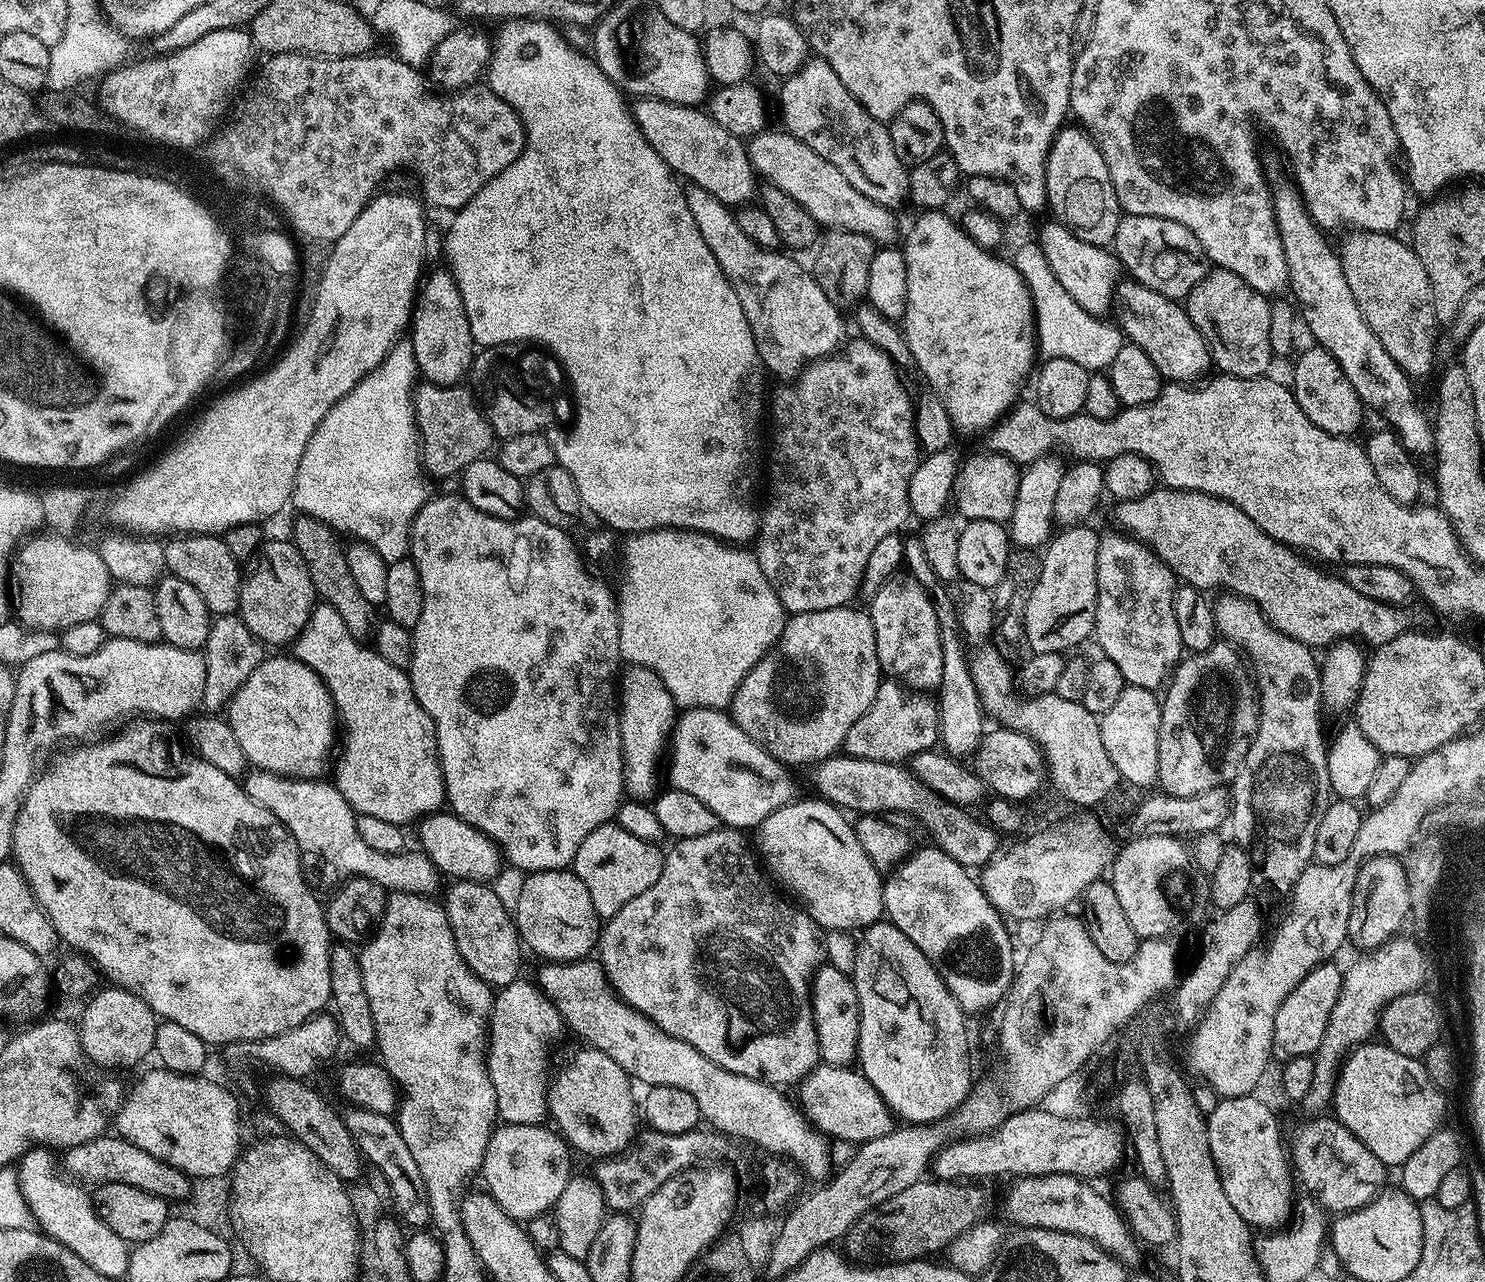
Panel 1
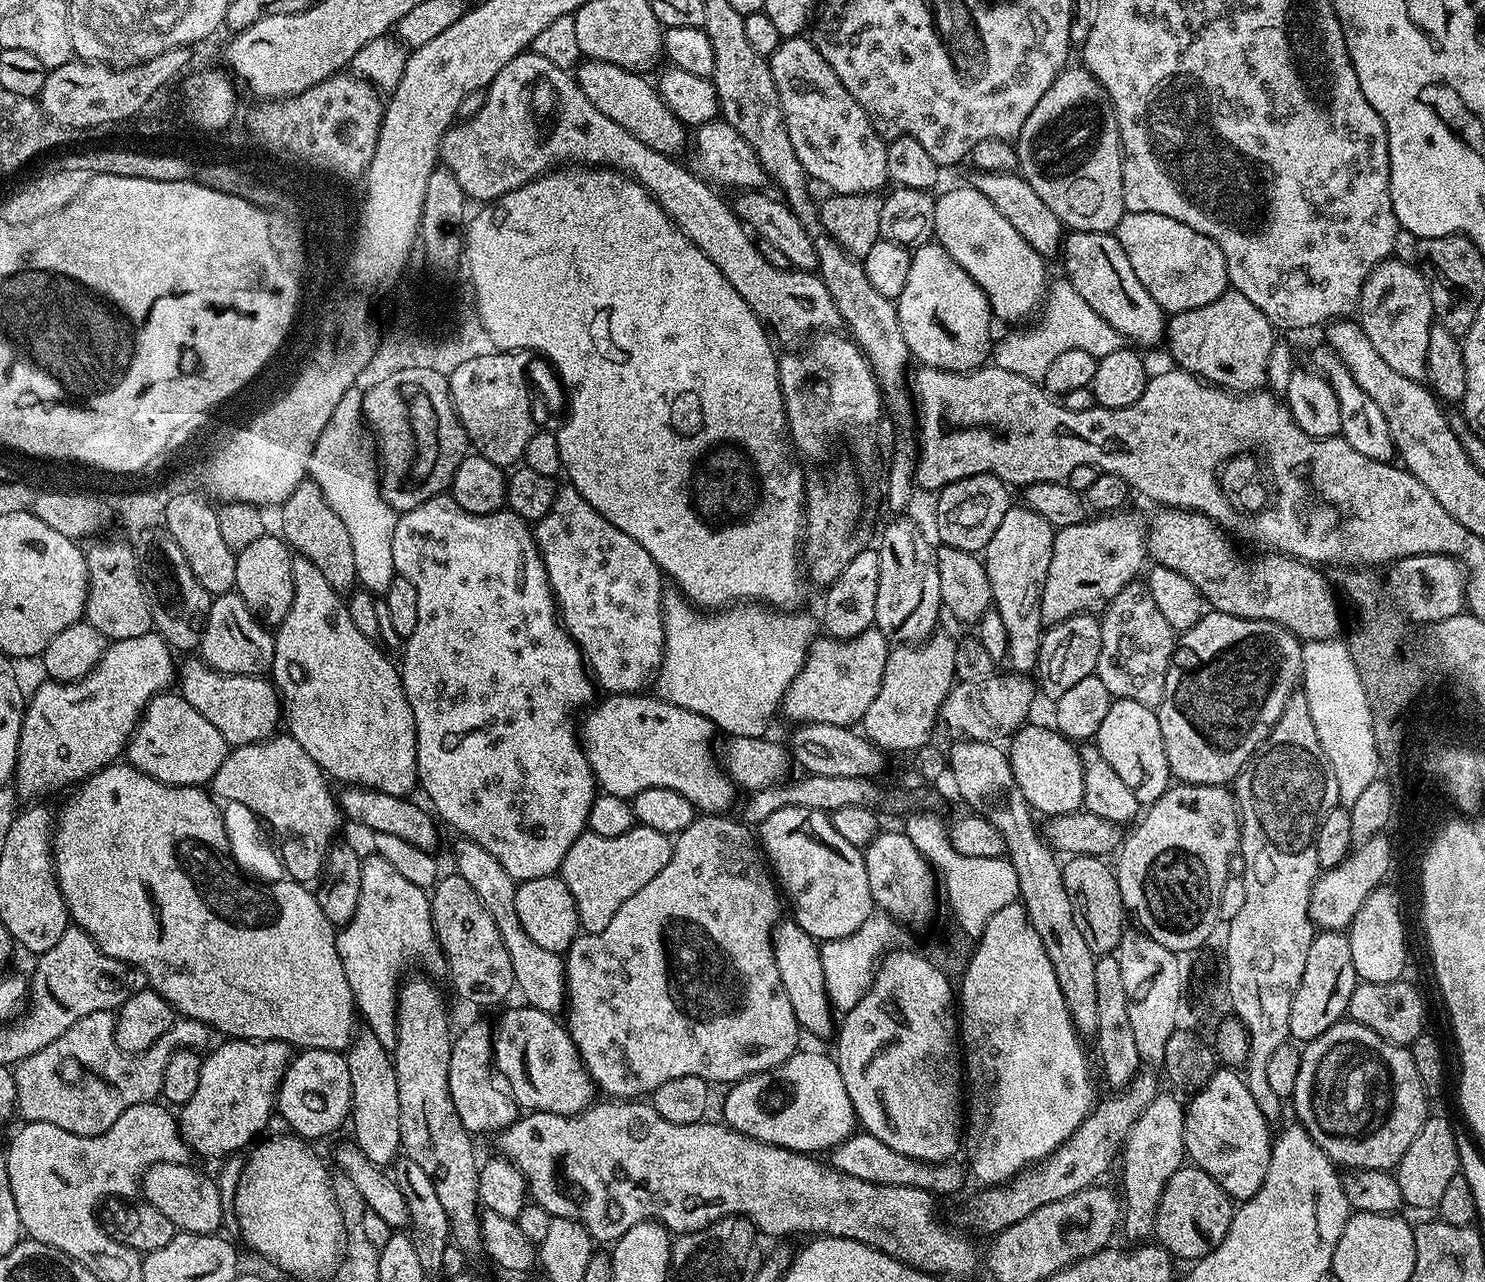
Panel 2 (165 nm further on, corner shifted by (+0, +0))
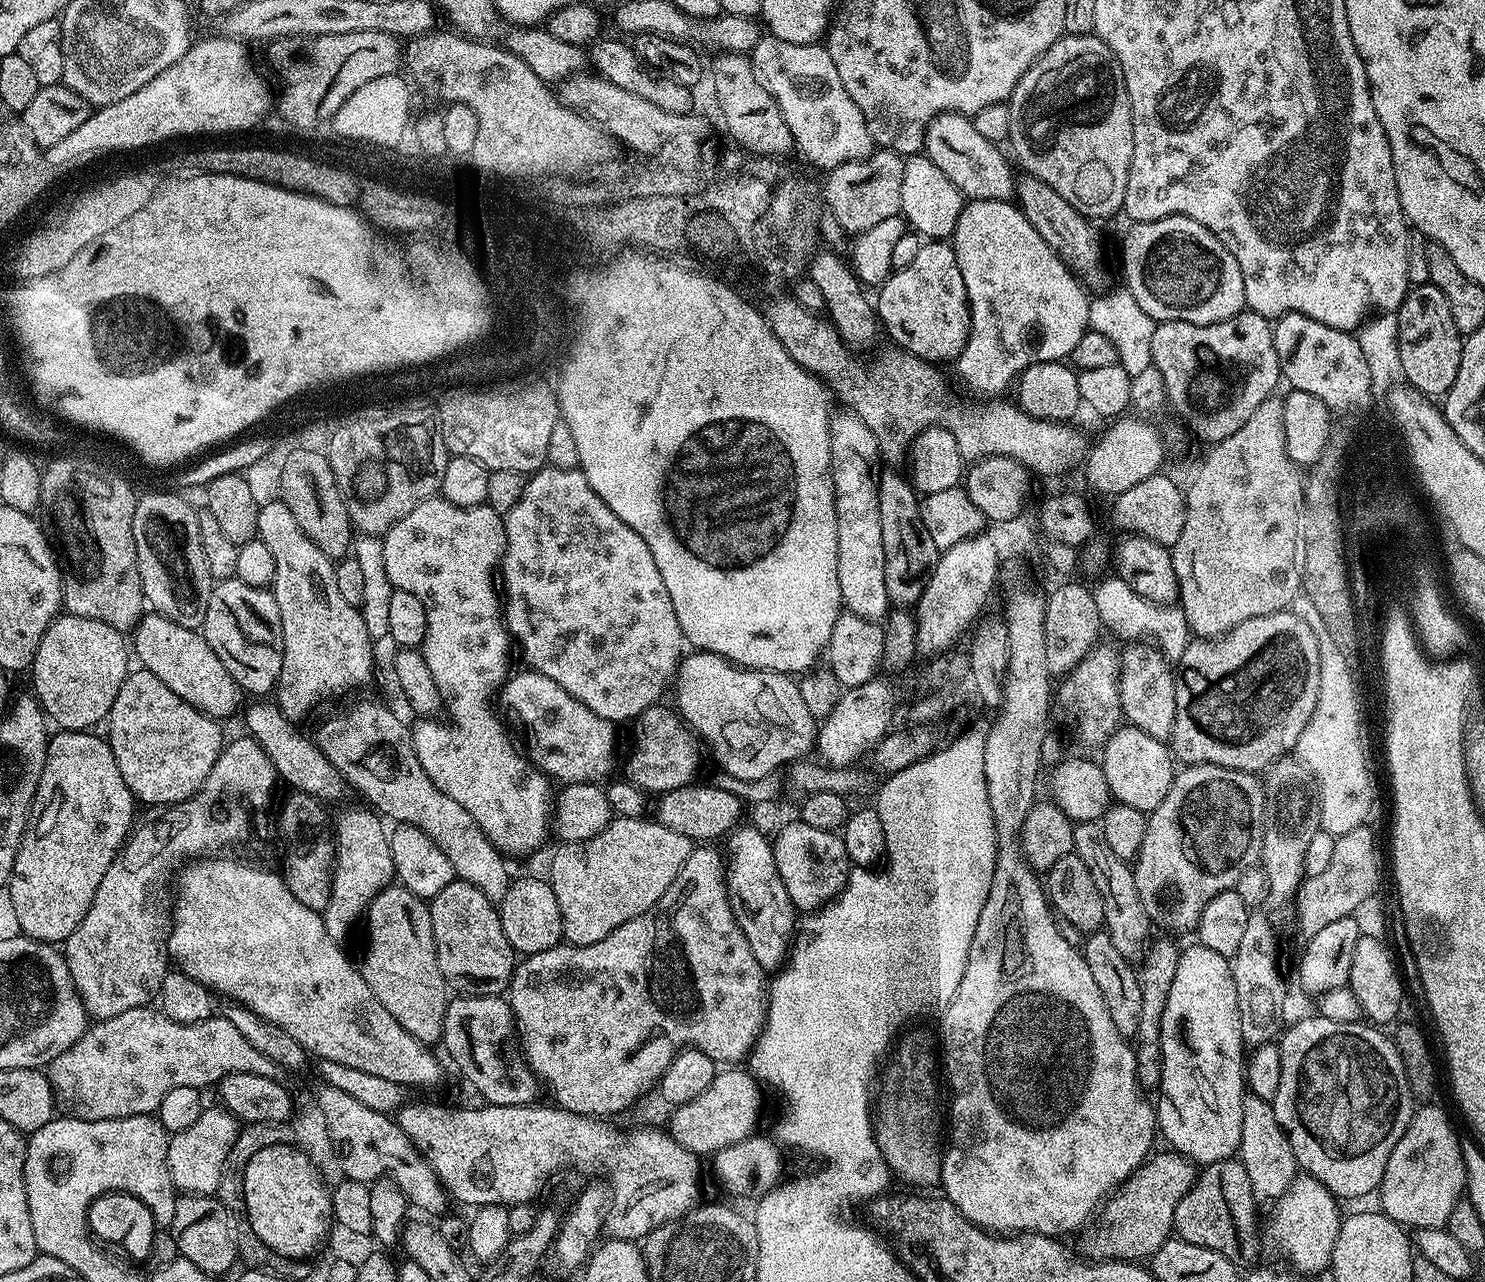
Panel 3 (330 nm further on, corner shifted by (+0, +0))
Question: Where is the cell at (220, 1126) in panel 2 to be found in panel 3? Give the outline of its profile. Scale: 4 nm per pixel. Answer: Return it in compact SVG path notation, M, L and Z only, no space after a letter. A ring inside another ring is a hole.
M220 1106L205 1107L198 1122L184 1131L169 1137L167 1148L168 1169L173 1185L183 1193L193 1195L213 1195L221 1180L226 1158L240 1135L241 1123L228 1109Z

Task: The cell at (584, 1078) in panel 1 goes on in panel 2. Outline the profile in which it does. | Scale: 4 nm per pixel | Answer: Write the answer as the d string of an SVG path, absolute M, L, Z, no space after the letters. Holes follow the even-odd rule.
M505 1007L500 1021L495 1021L492 1034L494 1068L502 1077L507 1091L512 1093L512 1099L524 1110L562 1114L563 1116L575 1116L576 1113L584 1111L597 1099L598 1089L592 1081L592 1075L589 1074L582 1062L580 1052L576 1049L576 1043L572 1040L572 1035L555 1015L544 1013L537 1008L519 1007Z

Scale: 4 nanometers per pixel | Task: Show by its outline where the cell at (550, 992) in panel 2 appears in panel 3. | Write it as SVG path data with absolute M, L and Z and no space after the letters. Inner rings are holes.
M360 704L357 708L350 709L345 716L336 716L333 720L326 721L314 733L314 739L322 754L330 758L330 762L342 773L345 781L351 787L353 784L358 791L364 792L365 798L369 800L367 803L381 817L422 830L422 834L426 834L426 838L430 838L434 846L438 846L438 850L446 854L455 879L470 882L470 886L478 886L478 890L482 890L488 900L500 905L502 898L506 898L510 883L508 868L504 865L505 857L490 843L486 834L482 834L480 824L470 818L469 812L461 804L454 802L450 794L442 794L442 790L438 790L438 786L430 782L430 774L426 774L426 770L422 770L422 762L418 762L418 754L412 745L412 728L409 725L404 725L384 704Z

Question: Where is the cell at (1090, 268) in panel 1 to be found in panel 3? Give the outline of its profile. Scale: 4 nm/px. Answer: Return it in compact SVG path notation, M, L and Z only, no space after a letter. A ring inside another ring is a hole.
M955 113L936 117L924 137L923 151L968 200L1008 200L1017 191L1018 180L1012 177L1009 157L1004 157L997 145L982 138L969 117Z

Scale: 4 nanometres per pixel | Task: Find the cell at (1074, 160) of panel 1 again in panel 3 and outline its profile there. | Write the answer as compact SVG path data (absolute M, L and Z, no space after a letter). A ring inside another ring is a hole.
M1094 34L1061 36L1026 70L1007 105L1010 110L1007 143L1012 144L1015 163L1020 163L1027 175L1046 183L1074 210L1093 221L1099 222L1123 209L1134 154L1134 126L1128 91L1118 75L1116 57L1106 42Z

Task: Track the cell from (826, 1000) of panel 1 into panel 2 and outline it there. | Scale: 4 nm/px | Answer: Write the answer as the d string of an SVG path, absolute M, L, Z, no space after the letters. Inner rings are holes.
M784 918L772 931L772 945L774 962L778 962L778 974L782 978L786 998L790 998L790 1006L794 1006L794 1018L800 1023L801 1029L807 1035L809 1032L812 1036L831 1037L834 1032L834 1005L828 999L826 974L822 974L820 944L813 936L806 934L806 930L802 930L802 926L798 926L795 919Z

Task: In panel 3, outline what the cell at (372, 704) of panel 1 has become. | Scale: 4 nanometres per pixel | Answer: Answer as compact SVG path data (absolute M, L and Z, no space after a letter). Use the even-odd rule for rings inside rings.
M279 498L269 502L269 504L260 506L260 513L258 514L258 526L256 527L259 540L270 550L270 555L274 558L274 570L276 577L272 579L270 591L275 596L278 602L278 610L282 618L282 642L284 649L282 650L282 670L280 677L276 680L276 687L274 689L275 703L282 710L282 714L286 719L293 722L300 722L307 712L312 712L319 706L323 700L328 700L331 696L344 696L347 692L352 692L355 688L364 688L372 680L372 647L374 641L371 634L366 630L366 622L362 618L359 607L350 602L346 602L346 598L342 598L342 593L338 591L338 582L336 581L336 564L330 557L322 550L318 550L318 546L314 546L314 542L310 542L310 538L306 538L302 534L300 527L294 522L294 516L290 514L290 510L286 510L286 506Z

